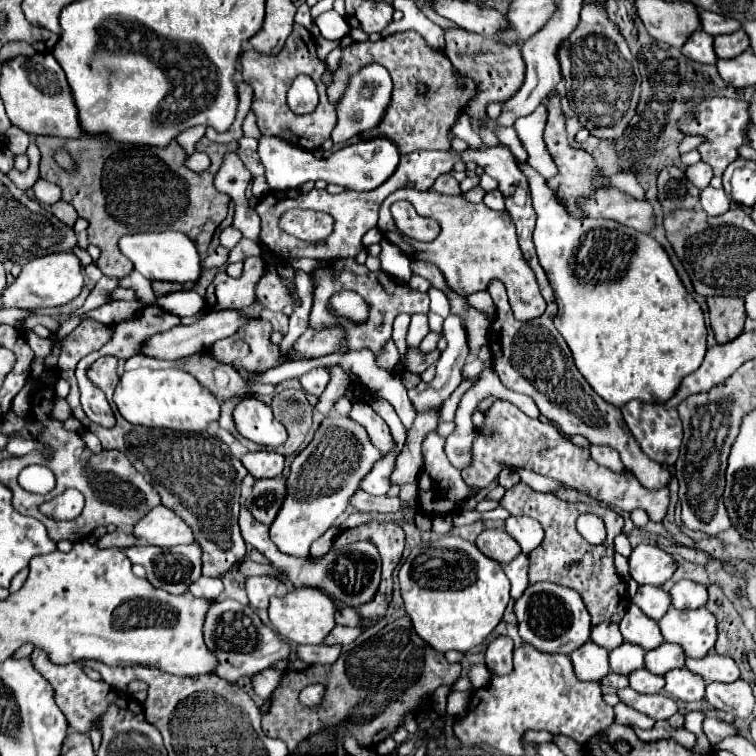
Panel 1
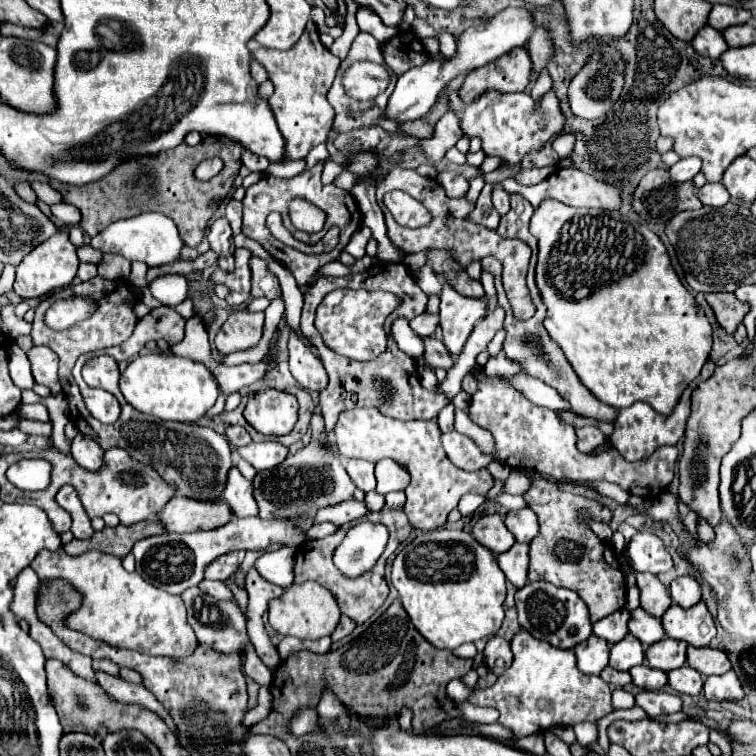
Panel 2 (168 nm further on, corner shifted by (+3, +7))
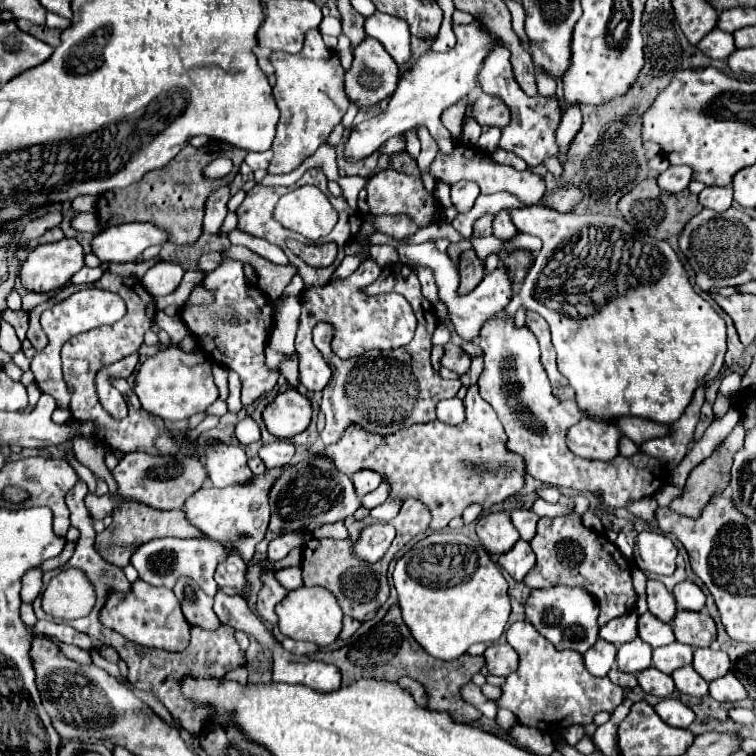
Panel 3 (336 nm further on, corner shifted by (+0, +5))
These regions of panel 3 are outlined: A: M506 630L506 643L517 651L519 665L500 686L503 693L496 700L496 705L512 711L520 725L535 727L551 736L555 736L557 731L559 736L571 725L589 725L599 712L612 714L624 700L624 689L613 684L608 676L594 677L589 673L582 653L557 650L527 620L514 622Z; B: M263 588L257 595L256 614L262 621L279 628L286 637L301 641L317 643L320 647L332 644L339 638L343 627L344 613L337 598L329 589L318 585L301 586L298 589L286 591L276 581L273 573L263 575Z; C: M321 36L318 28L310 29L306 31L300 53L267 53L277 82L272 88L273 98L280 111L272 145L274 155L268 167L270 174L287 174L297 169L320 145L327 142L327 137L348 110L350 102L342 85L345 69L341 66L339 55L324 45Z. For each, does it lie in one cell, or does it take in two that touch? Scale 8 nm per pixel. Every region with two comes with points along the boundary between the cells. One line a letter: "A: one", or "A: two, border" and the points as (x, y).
A: one
B: two, border (288, 591), (274, 607), (274, 613), (277, 618), (276, 624)
C: one

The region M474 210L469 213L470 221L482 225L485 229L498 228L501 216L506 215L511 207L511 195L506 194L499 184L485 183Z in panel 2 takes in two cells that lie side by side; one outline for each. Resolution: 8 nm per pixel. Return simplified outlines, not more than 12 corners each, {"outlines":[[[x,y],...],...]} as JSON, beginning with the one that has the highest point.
{"outlines":[[[485,183],[470,221],[485,229],[498,228],[501,216],[491,196],[494,186]],[[494,184],[492,204],[499,216],[511,207],[511,195]]]}

